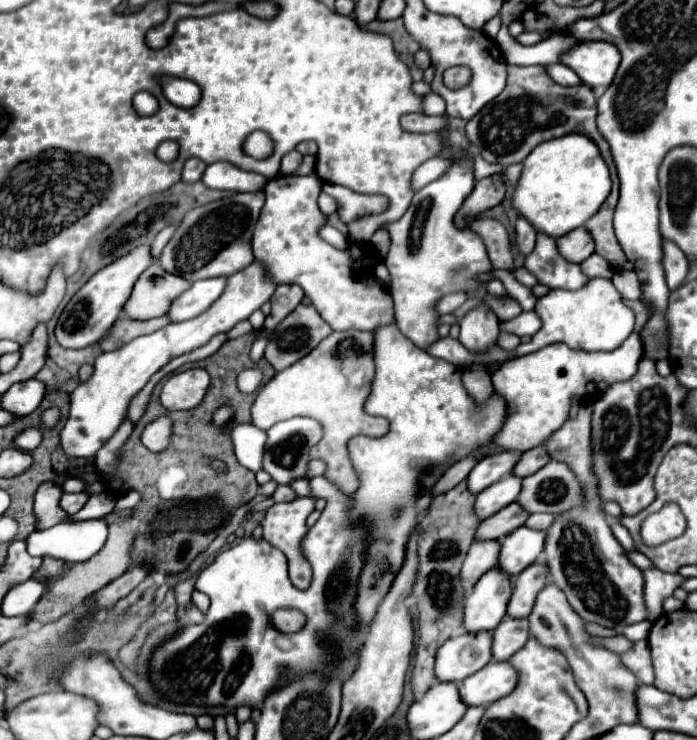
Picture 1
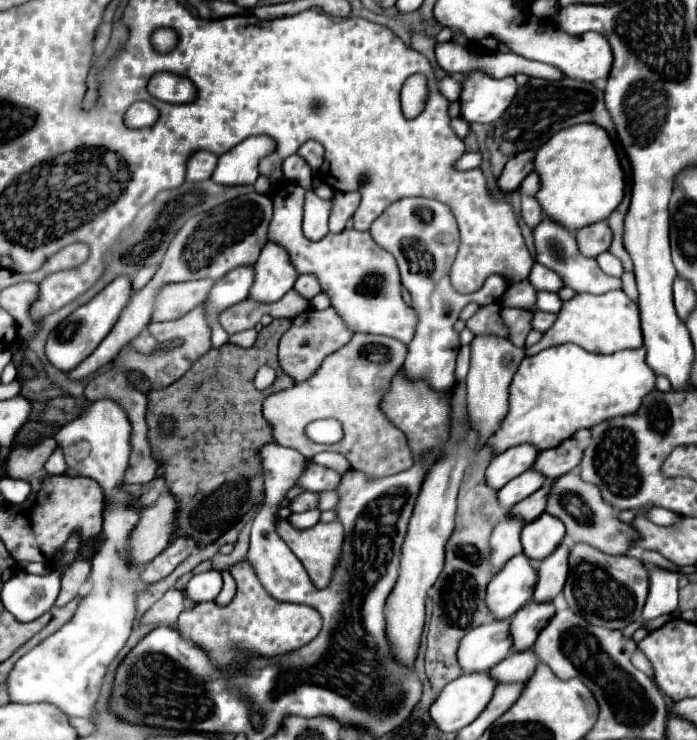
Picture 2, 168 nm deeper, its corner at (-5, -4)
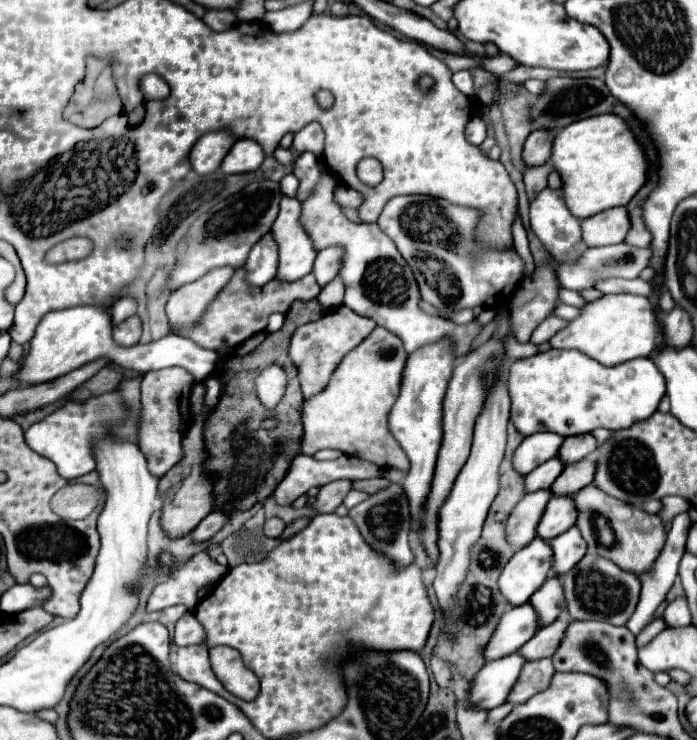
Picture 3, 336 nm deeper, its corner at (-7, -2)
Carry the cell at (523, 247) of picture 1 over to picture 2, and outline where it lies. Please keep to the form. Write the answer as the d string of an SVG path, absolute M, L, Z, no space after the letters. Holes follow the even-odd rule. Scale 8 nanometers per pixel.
M522 195L522 219L526 221L526 225L528 225L530 229L536 229L536 225L544 219L542 209L540 209L536 197L526 197L526 195Z

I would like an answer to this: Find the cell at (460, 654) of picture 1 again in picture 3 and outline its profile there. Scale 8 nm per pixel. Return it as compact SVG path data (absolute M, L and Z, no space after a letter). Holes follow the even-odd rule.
M532 603L516 605L504 613L492 641L488 643L488 659L500 659L510 653L516 653L526 641L534 637L538 631L538 613Z

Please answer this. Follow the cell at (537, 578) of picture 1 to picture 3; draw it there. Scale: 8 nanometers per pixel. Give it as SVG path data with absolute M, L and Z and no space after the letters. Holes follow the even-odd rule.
M572 527L566 533L554 537L550 541L550 547L554 551L554 567L552 567L552 571L556 575L562 575L568 569L572 569L572 565L576 565L586 553L586 541L582 539L578 527Z

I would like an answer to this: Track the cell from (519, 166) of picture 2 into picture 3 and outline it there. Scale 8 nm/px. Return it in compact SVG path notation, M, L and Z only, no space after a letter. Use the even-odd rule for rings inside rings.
M548 129L532 131L524 145L524 163L528 167L546 163L552 155L552 141L554 141L554 131Z

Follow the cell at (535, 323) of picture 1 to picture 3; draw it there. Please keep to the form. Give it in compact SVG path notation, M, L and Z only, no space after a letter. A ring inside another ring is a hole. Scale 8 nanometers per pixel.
M558 303L558 307L554 309L554 315L562 317L562 319L566 319L566 321L572 321L572 319L576 319L576 317L580 315L580 309L570 307L570 305L564 305L564 303Z

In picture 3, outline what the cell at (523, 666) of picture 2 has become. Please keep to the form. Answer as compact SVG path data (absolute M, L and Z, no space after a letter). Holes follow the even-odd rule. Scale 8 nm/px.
M558 617L556 621L552 621L552 625L544 625L542 629L536 631L536 635L520 649L520 653L528 659L528 661L536 661L536 659L544 659L544 657L552 657L552 653L558 649L566 627L570 621L562 617Z

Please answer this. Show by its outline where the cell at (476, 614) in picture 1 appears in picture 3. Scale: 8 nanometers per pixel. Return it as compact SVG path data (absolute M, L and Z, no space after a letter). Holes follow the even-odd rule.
M536 537L508 561L498 581L500 591L512 605L528 603L532 593L546 581L552 563L550 543Z

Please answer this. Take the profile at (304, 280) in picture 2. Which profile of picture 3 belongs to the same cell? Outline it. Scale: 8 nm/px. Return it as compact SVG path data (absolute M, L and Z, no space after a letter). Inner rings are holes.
M326 247L318 253L312 273L316 275L316 281L318 281L320 287L330 283L340 273L342 259L344 259L344 249L342 247Z

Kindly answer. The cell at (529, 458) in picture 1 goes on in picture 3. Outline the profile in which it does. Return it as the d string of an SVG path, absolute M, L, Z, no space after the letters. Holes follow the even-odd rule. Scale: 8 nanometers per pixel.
M584 433L584 435L574 435L574 437L566 437L564 445L560 447L560 457L564 457L564 463L576 463L580 459L584 459L586 455L594 453L598 447L596 439L592 433Z

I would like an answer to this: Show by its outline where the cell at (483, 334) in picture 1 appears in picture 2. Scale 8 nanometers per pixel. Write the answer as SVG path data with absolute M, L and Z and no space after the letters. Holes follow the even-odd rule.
M476 335L470 343L470 373L468 373L468 411L474 427L480 431L480 445L486 445L488 435L492 435L502 417L508 411L508 385L524 359L524 349L514 347L508 339L498 335Z

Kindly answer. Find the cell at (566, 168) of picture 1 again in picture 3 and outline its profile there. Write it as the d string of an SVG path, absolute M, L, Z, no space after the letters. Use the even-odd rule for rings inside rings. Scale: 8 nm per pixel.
M614 113L586 117L560 129L554 139L550 163L560 173L566 205L578 219L586 219L610 207L628 205L648 181L650 169L650 161L630 125Z

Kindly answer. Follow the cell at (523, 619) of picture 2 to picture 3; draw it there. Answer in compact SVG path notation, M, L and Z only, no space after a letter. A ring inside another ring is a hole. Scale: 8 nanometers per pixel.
M550 575L544 581L544 585L530 597L530 603L534 605L534 609L540 615L540 625L552 623L566 607L564 589L562 589L560 579L556 575Z

